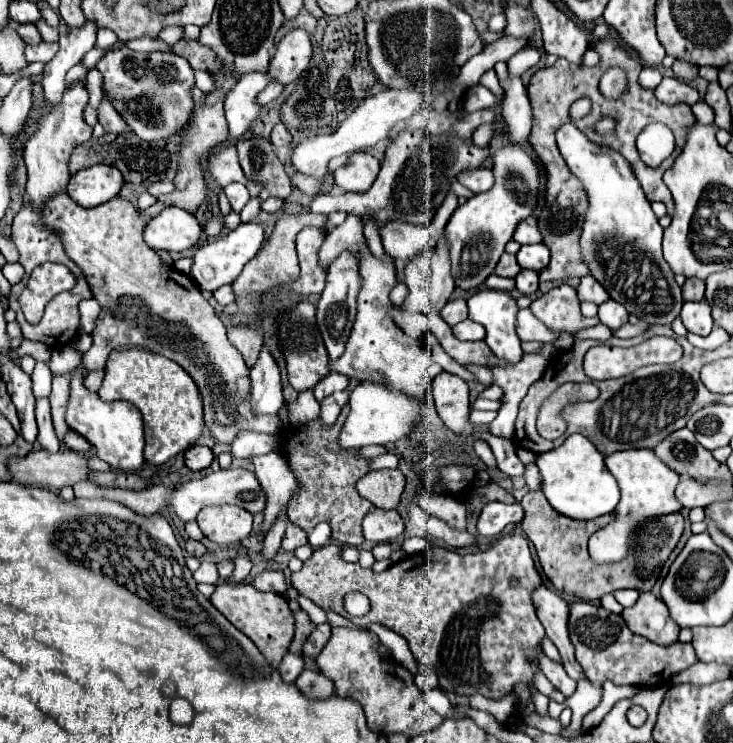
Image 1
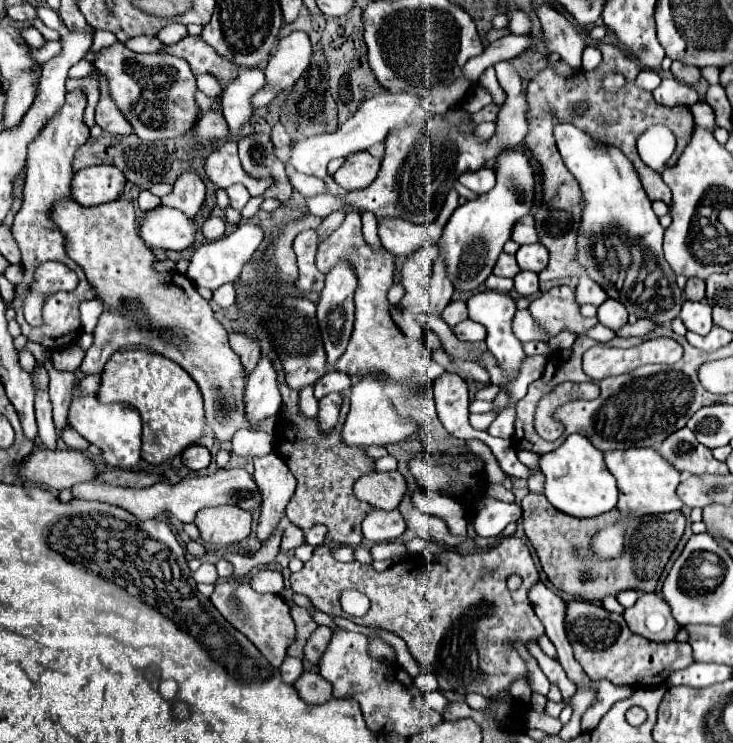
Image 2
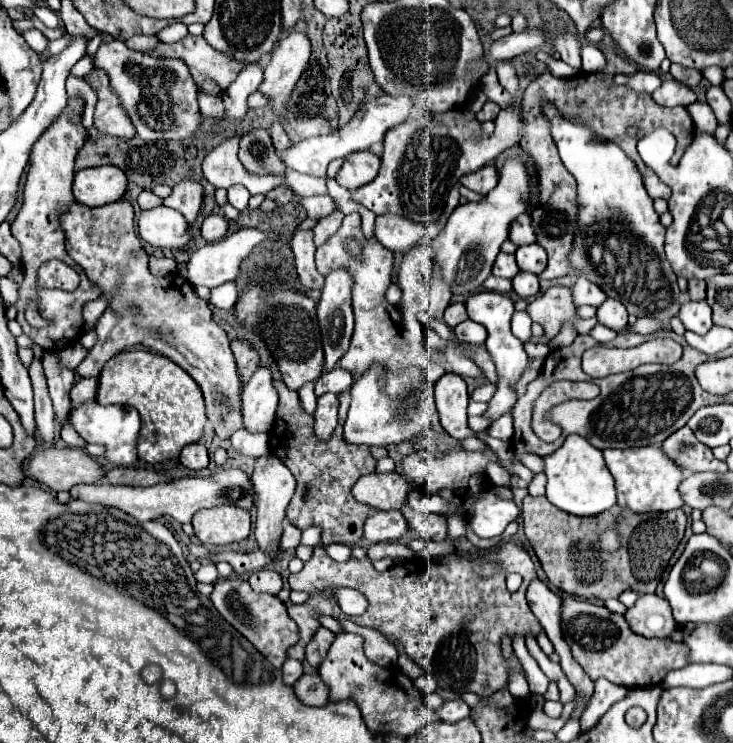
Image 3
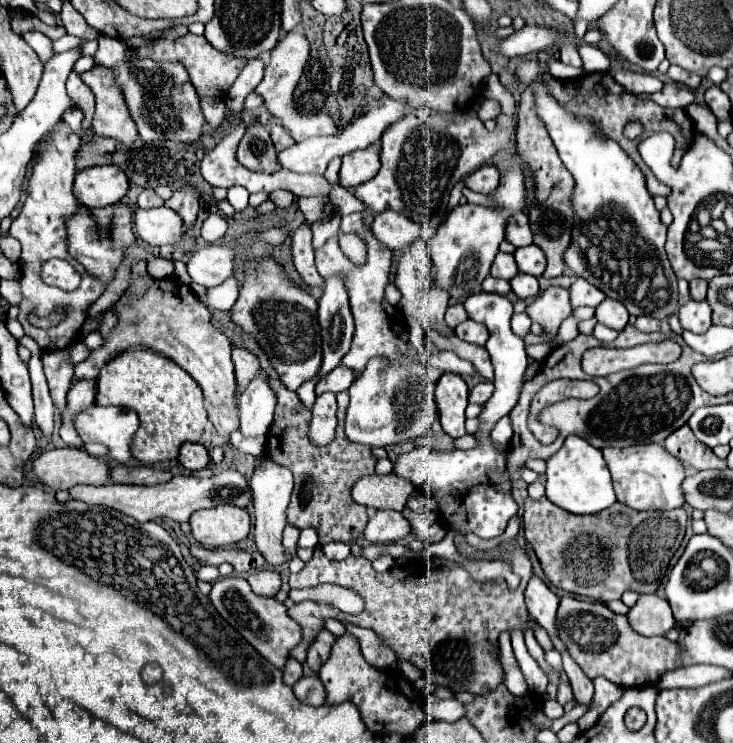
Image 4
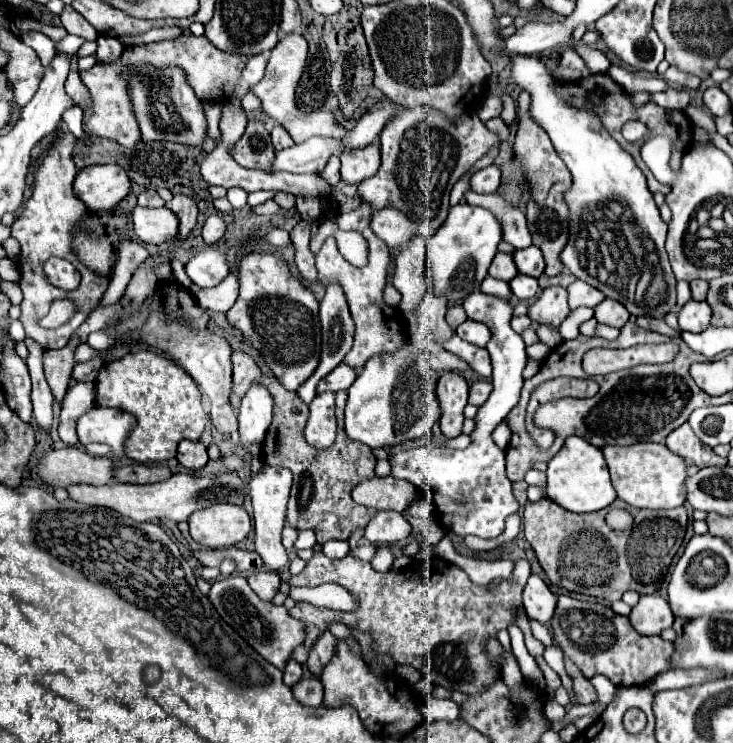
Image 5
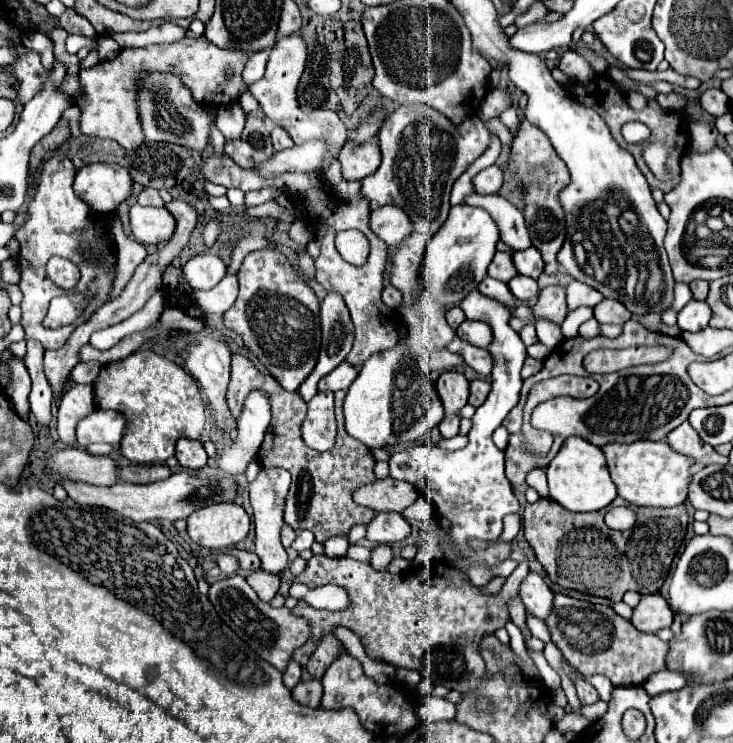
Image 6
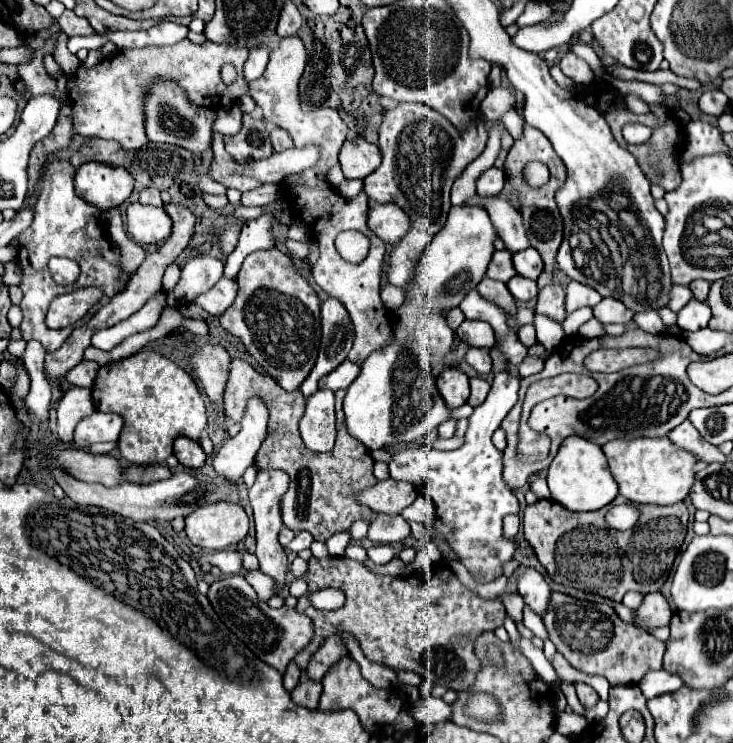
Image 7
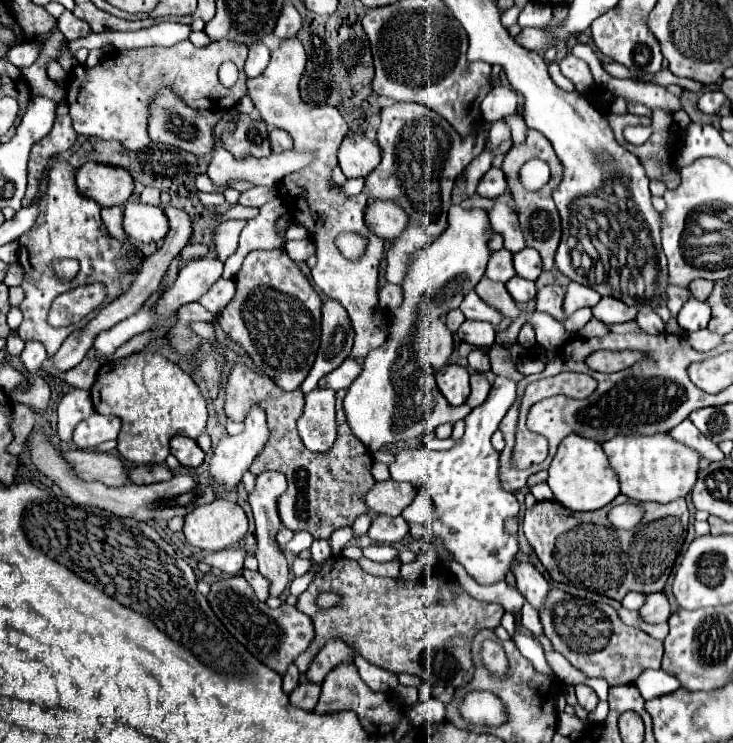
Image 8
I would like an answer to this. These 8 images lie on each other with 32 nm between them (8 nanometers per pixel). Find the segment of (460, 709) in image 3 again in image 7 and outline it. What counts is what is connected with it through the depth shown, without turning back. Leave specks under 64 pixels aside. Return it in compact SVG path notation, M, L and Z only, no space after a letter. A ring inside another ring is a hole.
M428 696L426 700L420 700L410 714L416 718L416 722L420 724L436 724L436 722L444 722L450 720L450 704L446 704L440 698L432 698Z

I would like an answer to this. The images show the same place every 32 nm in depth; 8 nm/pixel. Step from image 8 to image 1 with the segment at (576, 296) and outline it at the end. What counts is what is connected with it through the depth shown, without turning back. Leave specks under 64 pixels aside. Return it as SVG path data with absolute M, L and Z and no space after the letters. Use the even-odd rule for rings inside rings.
M592 276L580 278L580 286L576 288L576 292L578 292L578 300L580 302L602 304L602 302L606 302L610 298L608 292L604 292L604 288L596 280L592 280Z

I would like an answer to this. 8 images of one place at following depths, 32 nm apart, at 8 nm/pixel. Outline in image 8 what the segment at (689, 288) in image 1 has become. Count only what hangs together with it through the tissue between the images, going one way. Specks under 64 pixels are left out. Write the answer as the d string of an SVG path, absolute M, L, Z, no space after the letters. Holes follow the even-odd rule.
M694 280L690 286L690 292L692 292L692 296L694 298L698 298L698 300L708 300L708 296L710 296L710 292L712 292L712 288L714 288L714 282L708 282L708 280Z

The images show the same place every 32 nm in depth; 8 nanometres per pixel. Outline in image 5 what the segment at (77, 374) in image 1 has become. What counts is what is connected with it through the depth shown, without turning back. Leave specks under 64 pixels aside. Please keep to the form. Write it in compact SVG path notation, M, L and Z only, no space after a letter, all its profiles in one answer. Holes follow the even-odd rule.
M92 408L78 420L78 440L80 444L104 442L112 448L112 454L124 458L124 440L134 428L134 416L120 412L116 408Z

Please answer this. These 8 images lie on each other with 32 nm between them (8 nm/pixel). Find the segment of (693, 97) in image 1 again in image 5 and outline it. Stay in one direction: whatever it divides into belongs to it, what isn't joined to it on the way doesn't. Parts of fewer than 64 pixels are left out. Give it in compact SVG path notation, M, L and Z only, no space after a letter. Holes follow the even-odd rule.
M666 90L666 92L660 92L660 94L648 94L648 93L632 93L632 102L637 107L637 101L639 106L645 104L646 101L654 101L658 106L666 108L666 110L684 110L690 102L690 94L684 92L684 90Z

